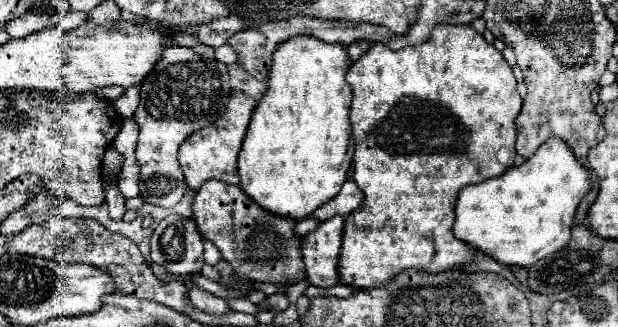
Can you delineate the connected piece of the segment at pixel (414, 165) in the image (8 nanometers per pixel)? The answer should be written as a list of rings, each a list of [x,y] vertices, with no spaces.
[[[436,25],[430,33],[430,39],[416,45],[416,47],[404,47],[400,51],[388,49],[384,43],[374,43],[356,63],[350,65],[346,73],[346,83],[352,87],[352,107],[350,107],[350,123],[352,123],[352,135],[354,135],[354,181],[356,185],[364,191],[364,203],[360,209],[350,213],[344,221],[344,237],[342,237],[342,251],[338,257],[338,275],[340,283],[356,287],[356,289],[372,289],[386,285],[392,281],[400,271],[404,269],[424,269],[424,271],[446,271],[452,267],[462,267],[470,263],[472,259],[478,257],[478,253],[452,237],[452,225],[454,225],[454,205],[458,191],[466,185],[480,183],[492,177],[502,175],[506,169],[512,167],[512,161],[516,157],[514,151],[514,141],[516,141],[516,129],[514,121],[520,113],[522,107],[522,97],[516,91],[516,79],[512,75],[510,65],[502,57],[500,51],[496,51],[490,43],[484,41],[484,37],[474,31],[470,25]]]

